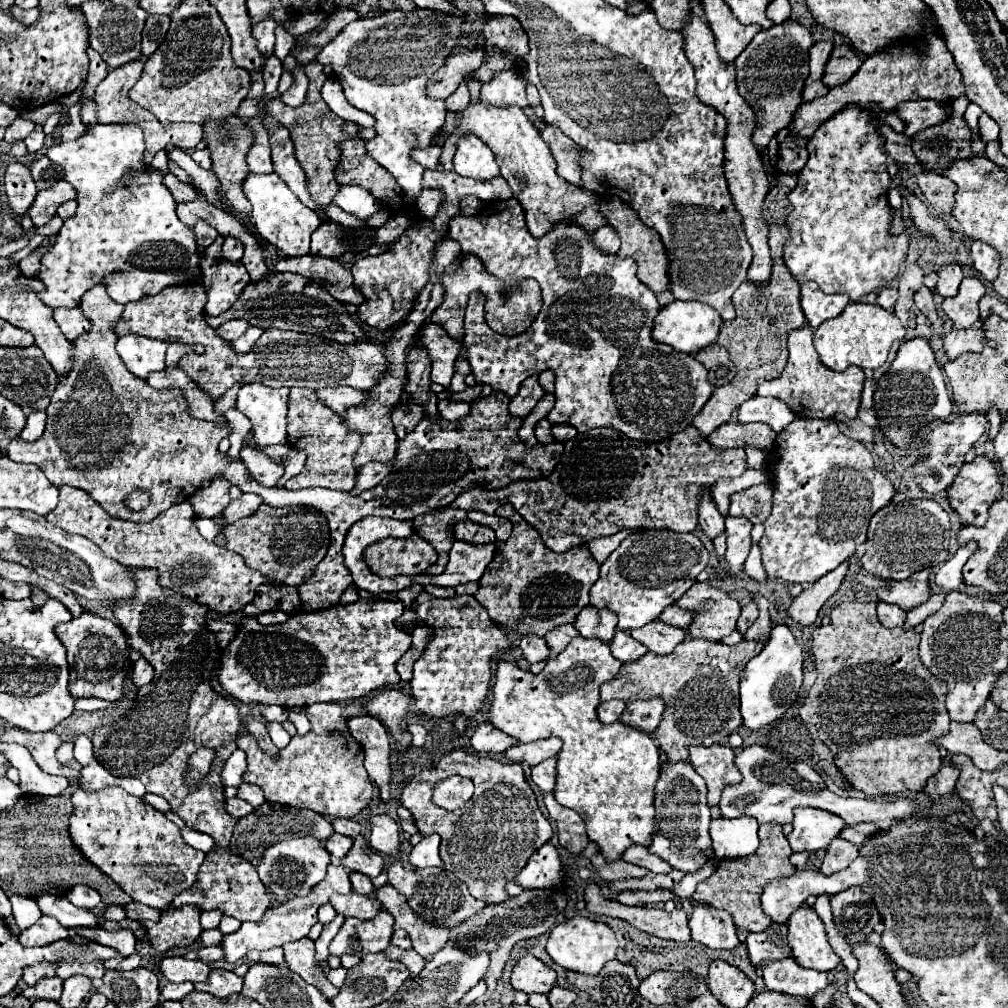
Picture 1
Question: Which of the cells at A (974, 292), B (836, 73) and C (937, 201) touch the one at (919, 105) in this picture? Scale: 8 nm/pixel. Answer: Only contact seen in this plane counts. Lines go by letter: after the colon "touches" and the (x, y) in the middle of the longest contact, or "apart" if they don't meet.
A: apart
B: apart
C: apart

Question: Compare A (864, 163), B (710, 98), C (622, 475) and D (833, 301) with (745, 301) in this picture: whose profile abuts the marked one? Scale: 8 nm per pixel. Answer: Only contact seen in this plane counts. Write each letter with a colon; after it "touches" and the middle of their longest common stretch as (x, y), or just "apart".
A: touches (783, 257)
B: touches (770, 262)
C: touches (698, 431)
D: touches (800, 302)

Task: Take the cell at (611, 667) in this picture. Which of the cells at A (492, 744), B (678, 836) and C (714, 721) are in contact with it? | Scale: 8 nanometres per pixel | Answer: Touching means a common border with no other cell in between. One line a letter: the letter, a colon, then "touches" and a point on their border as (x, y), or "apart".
A: touches (501, 731)
B: touches (654, 806)
C: touches (607, 681)

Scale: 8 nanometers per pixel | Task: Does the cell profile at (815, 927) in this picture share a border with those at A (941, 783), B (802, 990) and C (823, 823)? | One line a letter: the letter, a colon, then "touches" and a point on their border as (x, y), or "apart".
A: apart
B: touches (807, 967)
C: apart

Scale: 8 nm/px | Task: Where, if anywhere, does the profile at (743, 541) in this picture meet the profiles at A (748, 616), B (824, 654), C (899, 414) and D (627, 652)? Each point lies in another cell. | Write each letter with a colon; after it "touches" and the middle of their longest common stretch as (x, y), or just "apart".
A: apart
B: apart
C: apart
D: apart

